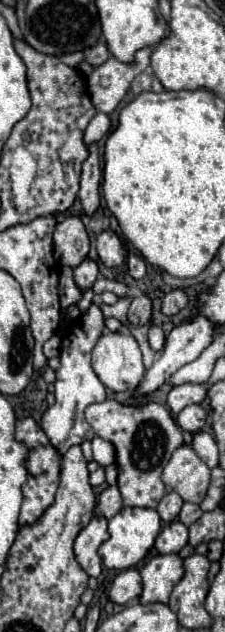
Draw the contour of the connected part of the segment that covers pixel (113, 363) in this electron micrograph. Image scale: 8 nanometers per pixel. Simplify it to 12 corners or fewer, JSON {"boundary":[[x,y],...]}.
{"boundary":[[128,329],[106,333],[92,351],[98,379],[134,391],[142,353]]}

